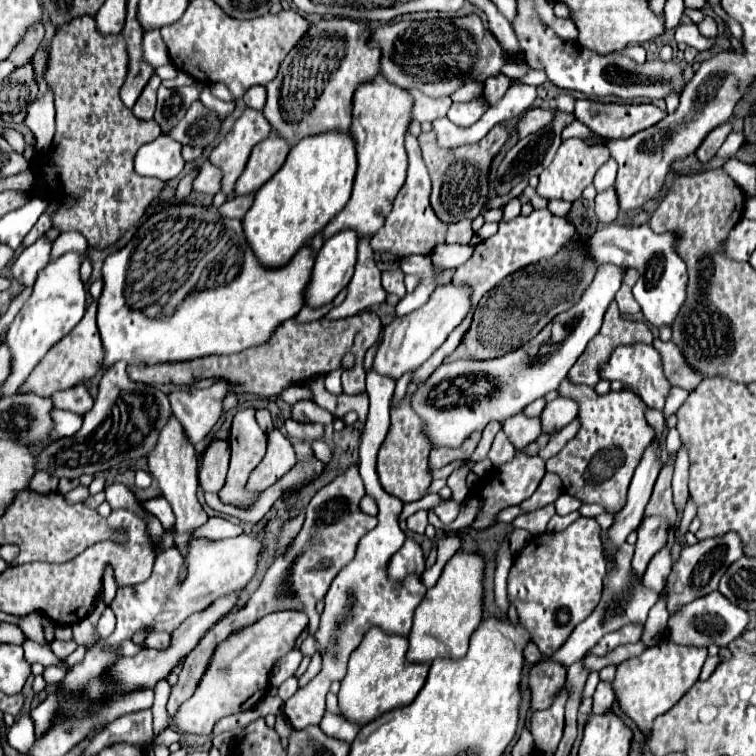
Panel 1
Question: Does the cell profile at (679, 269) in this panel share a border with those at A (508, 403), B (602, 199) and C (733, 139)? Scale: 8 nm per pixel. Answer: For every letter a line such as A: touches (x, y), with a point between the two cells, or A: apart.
A: touches (608, 263)
B: touches (607, 224)
C: apart

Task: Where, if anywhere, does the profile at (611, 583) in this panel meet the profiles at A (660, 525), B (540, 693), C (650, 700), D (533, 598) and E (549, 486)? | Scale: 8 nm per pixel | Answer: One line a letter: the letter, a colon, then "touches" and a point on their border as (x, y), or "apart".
A: touches (631, 564)
B: touches (559, 662)
C: apart
D: touches (585, 617)
E: apart

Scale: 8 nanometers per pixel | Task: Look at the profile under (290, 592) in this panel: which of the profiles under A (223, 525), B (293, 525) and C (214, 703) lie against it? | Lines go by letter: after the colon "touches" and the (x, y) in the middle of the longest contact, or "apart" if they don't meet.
A: apart
B: touches (301, 527)
C: touches (226, 638)

